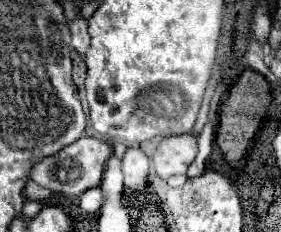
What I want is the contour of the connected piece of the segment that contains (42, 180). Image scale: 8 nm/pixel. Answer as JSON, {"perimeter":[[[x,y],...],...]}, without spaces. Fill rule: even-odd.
{"perimeter":[[[82,137],[76,143],[64,147],[62,151],[58,151],[56,155],[36,163],[36,167],[32,167],[32,171],[28,175],[34,183],[38,183],[38,185],[42,185],[42,187],[46,187],[54,193],[82,195],[86,189],[92,189],[92,187],[100,185],[106,159],[110,155],[112,155],[112,147],[106,141],[94,139],[94,137]]]}

